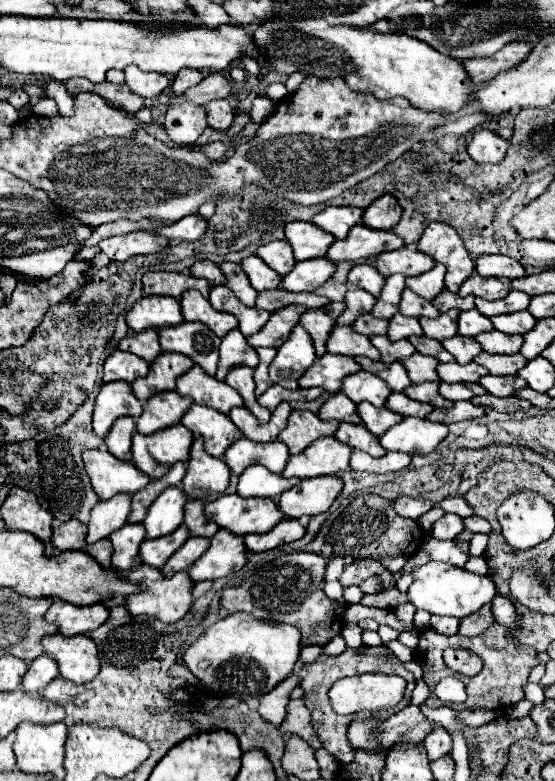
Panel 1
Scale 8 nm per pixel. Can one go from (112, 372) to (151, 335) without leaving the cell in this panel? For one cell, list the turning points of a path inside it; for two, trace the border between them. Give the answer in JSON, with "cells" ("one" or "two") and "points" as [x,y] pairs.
{"cells":"two","points":[[118,349],[135,354],[135,356],[142,358],[150,365]]}

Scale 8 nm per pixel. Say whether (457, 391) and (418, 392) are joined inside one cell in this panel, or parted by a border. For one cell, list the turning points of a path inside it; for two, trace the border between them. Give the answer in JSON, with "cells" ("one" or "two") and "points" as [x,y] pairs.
{"cells":"two","points":[[440,382],[439,394],[441,394],[443,398],[446,398],[447,400],[450,400],[454,403]]}

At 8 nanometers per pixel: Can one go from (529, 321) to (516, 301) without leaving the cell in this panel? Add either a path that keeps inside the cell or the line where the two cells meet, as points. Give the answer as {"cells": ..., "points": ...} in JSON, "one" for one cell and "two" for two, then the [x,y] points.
{"cells":"two","points":[[491,319],[493,316],[498,316],[501,314],[512,314],[513,312],[527,310]]}

